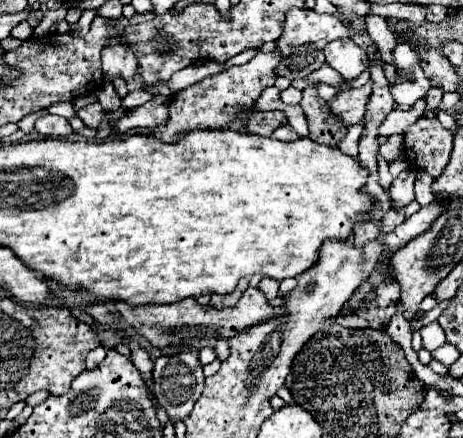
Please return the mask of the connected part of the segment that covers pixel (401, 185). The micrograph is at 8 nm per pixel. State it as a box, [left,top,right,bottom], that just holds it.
[388,169,416,207]

